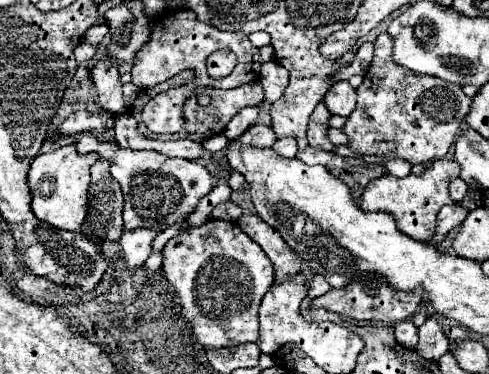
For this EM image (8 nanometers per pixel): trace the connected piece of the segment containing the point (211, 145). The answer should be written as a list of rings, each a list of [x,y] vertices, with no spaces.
[[[216,135],[216,137],[210,137],[206,141],[206,147],[204,149],[210,151],[210,153],[216,153],[216,151],[222,151],[226,145],[228,145],[228,139],[224,135]]]

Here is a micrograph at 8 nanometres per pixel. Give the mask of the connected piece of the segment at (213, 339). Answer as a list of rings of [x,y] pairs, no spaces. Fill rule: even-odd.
[[[208,219],[200,227],[182,231],[178,237],[170,239],[164,247],[164,271],[166,279],[176,287],[180,297],[182,313],[192,323],[192,331],[202,347],[234,347],[240,343],[256,341],[259,337],[258,311],[260,299],[266,295],[274,279],[274,267],[264,255],[260,245],[256,245],[238,225],[230,221]]]

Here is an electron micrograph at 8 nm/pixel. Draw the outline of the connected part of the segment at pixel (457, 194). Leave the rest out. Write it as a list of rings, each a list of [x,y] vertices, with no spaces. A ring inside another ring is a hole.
[[[460,177],[452,179],[452,183],[450,183],[450,195],[452,195],[452,199],[460,201],[466,193],[468,193],[468,185]]]

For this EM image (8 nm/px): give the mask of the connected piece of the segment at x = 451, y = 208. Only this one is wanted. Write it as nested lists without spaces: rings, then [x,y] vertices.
[[[446,205],[446,207],[442,207],[440,213],[438,213],[438,219],[436,219],[436,233],[434,233],[434,237],[428,243],[434,245],[434,247],[440,247],[442,241],[446,239],[446,235],[454,227],[462,225],[466,215],[468,215],[468,209],[464,209],[460,205]]]

